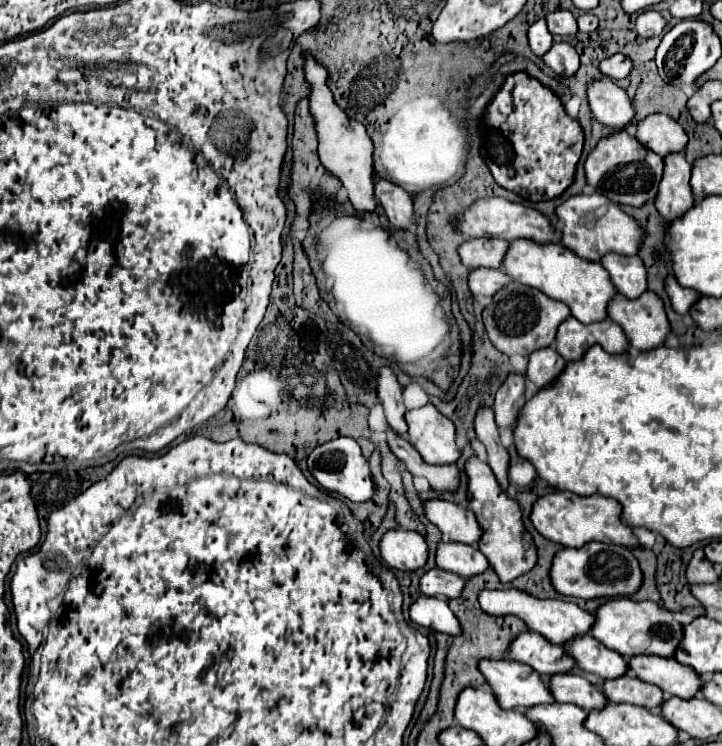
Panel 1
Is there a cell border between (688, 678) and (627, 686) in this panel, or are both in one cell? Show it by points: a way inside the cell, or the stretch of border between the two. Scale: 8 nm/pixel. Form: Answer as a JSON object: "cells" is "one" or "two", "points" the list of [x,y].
{"cells":"two","points":[[629,674],[638,677],[638,679],[646,683],[657,685],[662,691],[665,691],[666,697]]}

